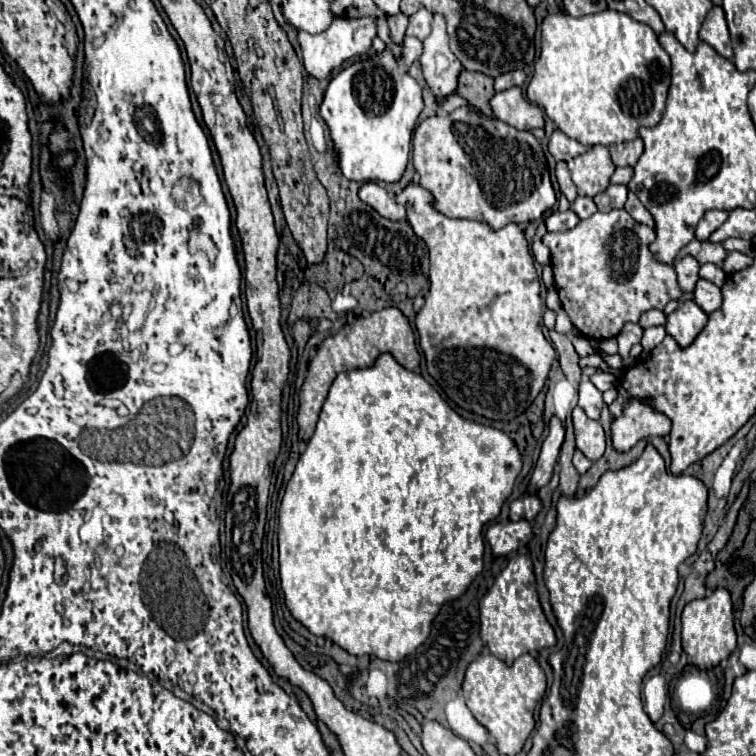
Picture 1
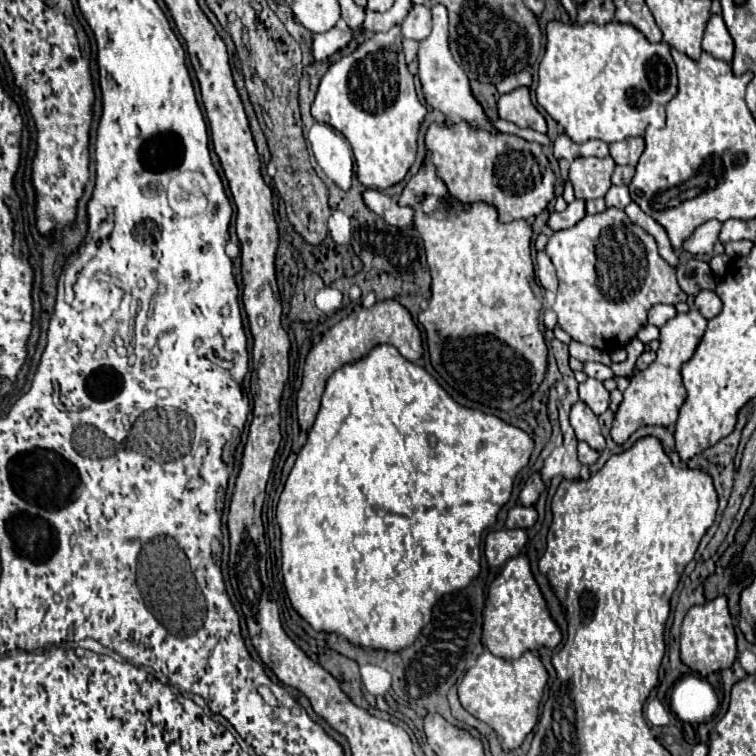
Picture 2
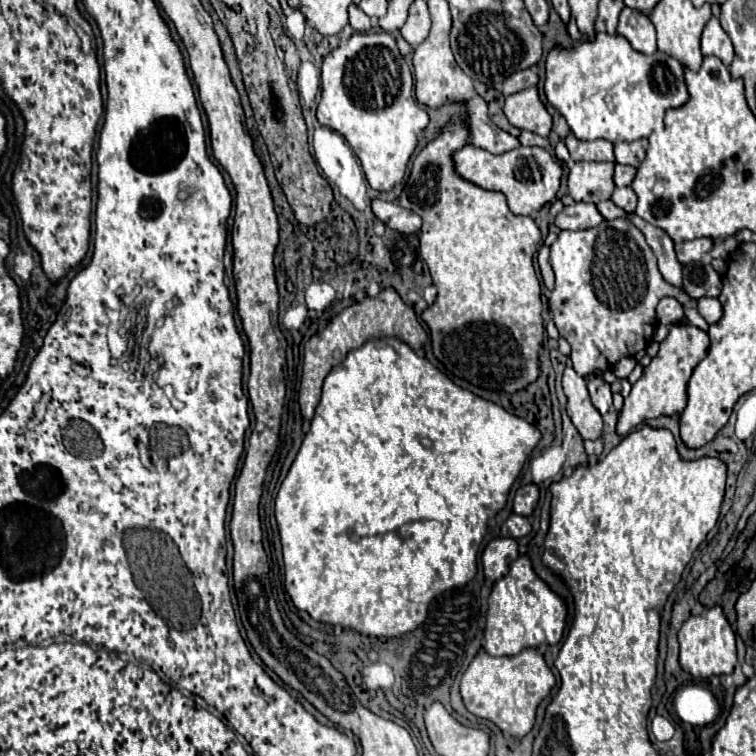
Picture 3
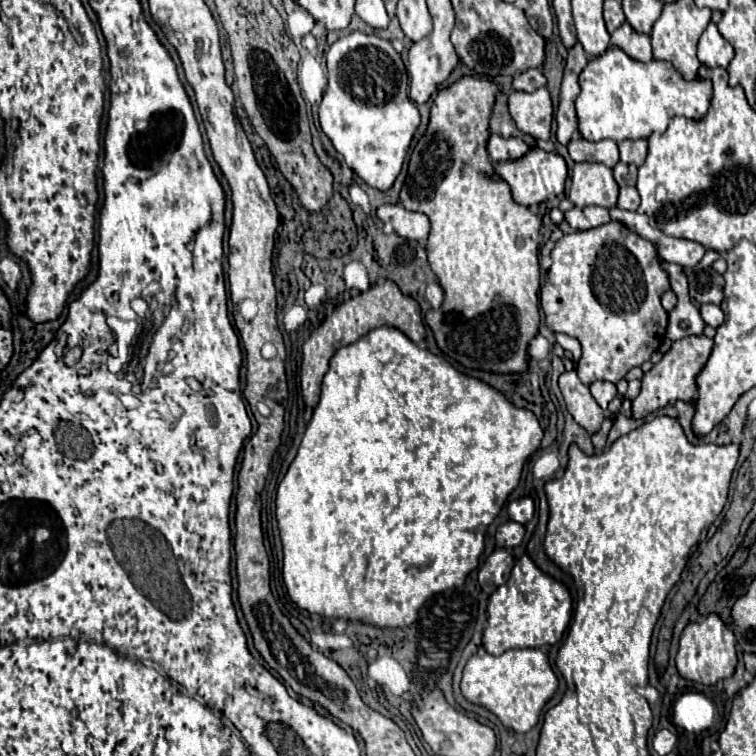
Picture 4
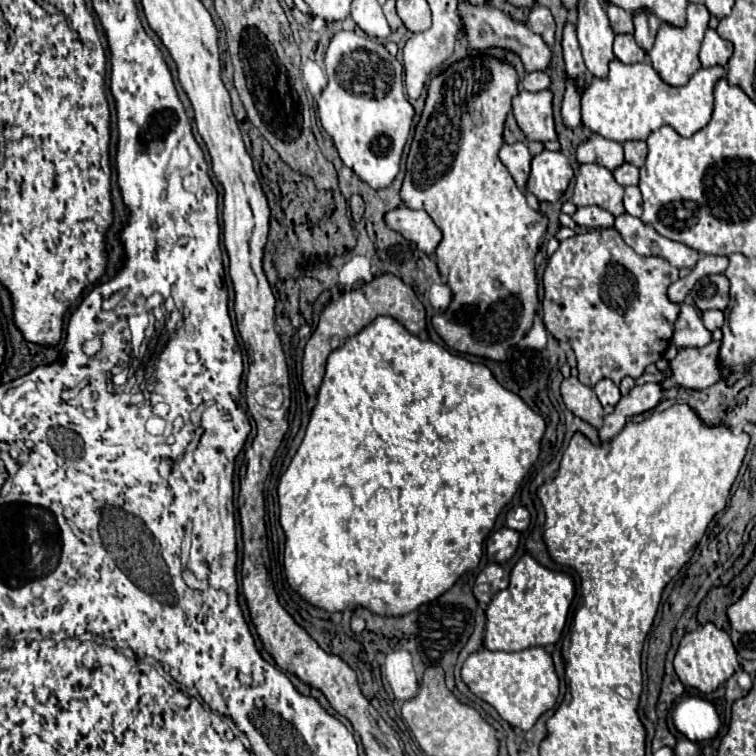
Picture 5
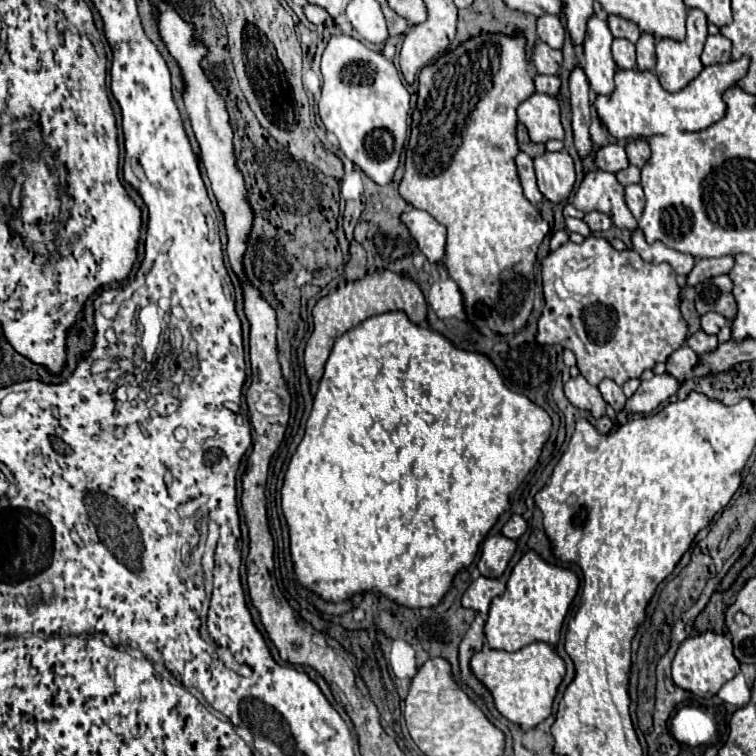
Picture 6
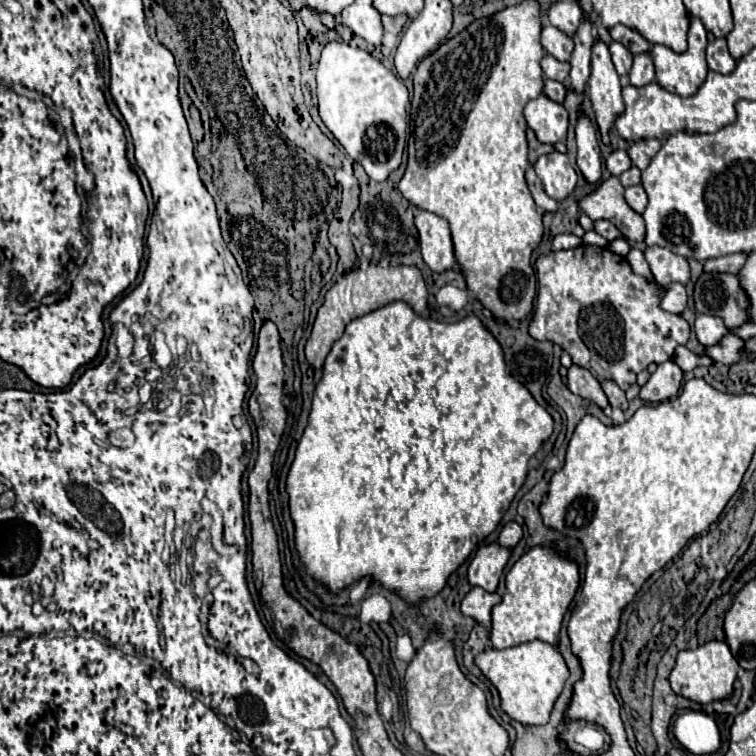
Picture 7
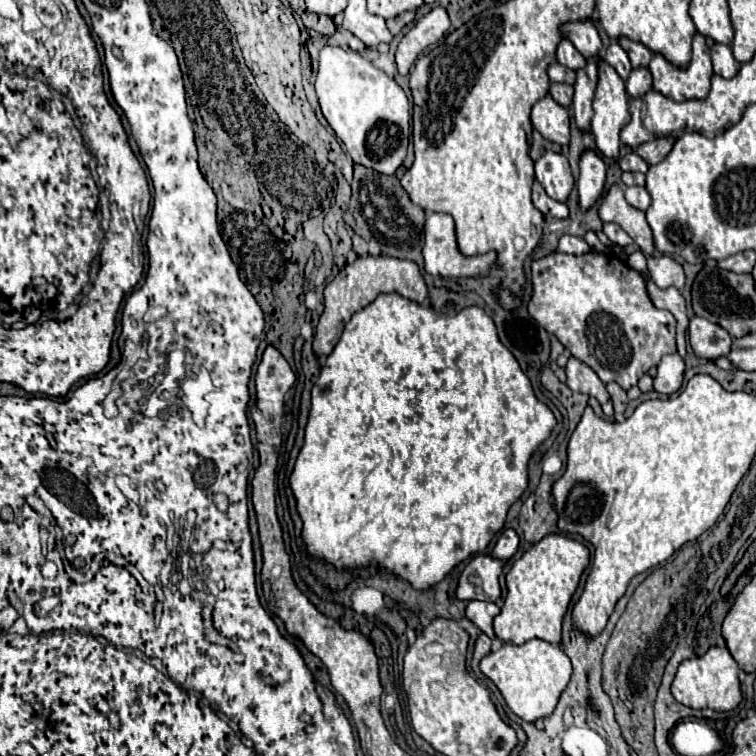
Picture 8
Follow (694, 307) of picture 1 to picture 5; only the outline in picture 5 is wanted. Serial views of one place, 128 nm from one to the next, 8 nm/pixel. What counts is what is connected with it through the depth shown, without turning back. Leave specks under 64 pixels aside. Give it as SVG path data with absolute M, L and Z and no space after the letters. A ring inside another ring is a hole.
M710 342L704 348L684 348L678 352L678 356L670 362L672 376L662 382L662 386L668 390L674 384L692 388L692 390L704 390L712 384L716 384L722 378L722 368L718 364L718 350L720 342Z

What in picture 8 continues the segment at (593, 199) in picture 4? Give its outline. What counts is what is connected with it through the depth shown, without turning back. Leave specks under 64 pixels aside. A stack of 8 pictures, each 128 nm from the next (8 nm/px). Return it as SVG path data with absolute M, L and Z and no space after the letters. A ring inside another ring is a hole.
M612 186L610 192L606 194L602 206L600 206L600 218L604 222L614 222L618 224L638 246L644 254L654 254L654 238L652 230L646 222L646 216L642 210L636 210L630 206L624 198L622 186Z

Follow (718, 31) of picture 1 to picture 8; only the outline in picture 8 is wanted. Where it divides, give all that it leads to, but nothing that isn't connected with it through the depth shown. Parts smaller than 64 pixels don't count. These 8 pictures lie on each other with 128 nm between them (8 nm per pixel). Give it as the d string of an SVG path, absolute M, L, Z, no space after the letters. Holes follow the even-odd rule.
M714 44L714 48L710 50L712 56L712 64L714 64L714 72L720 74L722 78L732 78L736 76L736 72L740 70L740 62L734 60L730 46L726 44Z

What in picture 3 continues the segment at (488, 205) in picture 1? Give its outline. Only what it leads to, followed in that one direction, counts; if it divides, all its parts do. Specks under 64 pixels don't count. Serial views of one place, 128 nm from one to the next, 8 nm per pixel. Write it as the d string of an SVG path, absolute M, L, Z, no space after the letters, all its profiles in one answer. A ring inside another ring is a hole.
M466 144L454 154L454 166L462 178L474 182L476 186L502 192L508 198L508 208L520 216L530 216L538 212L546 202L552 202L562 178L562 166L544 148L538 146L520 146L496 156L482 148Z

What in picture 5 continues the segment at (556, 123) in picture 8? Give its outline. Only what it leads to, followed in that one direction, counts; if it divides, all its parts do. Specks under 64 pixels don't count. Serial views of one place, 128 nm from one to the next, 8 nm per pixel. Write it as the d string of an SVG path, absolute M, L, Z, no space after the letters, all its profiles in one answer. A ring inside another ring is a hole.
M520 90L520 94L512 100L512 110L518 126L526 134L528 140L556 140L554 130L554 114L552 114L552 92L528 92Z

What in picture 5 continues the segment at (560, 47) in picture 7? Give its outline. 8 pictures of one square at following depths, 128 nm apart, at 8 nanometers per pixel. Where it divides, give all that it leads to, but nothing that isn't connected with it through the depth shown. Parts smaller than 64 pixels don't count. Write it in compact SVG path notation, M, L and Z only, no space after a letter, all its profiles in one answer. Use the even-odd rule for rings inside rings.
M534 6L530 10L530 16L528 16L528 26L538 34L542 36L542 40L548 44L548 46L554 46L554 34L556 34L556 22L550 14L548 8L544 6Z

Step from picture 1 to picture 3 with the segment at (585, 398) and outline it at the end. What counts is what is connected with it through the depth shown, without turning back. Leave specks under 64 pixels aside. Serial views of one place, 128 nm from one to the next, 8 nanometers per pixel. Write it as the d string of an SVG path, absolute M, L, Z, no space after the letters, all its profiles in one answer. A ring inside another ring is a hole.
M592 378L592 380L588 380L588 392L590 392L594 406L600 410L600 414L606 414L608 408L612 406L610 384L604 382L602 378Z

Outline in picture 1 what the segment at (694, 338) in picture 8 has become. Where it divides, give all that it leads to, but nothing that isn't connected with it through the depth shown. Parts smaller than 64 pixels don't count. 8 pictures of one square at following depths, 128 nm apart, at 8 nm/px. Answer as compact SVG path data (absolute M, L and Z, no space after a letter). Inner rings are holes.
M700 280L696 284L696 290L694 290L694 302L706 312L714 312L722 306L722 292L718 286L714 286L712 282L708 280Z

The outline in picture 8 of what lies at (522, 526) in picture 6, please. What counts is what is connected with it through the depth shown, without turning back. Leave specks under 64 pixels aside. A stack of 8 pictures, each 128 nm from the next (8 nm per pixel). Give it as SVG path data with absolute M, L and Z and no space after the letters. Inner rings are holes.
M508 528L500 534L500 538L492 550L492 556L498 560L510 560L516 554L516 550L518 550L518 534L512 528Z

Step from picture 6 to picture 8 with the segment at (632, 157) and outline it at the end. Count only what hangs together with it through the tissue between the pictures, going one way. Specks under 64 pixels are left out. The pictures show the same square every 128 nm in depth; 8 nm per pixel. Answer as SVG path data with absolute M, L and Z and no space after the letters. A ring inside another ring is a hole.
M666 136L666 138L656 138L652 142L646 142L642 146L638 146L634 152L640 154L648 164L658 164L660 160L664 160L664 156L672 150L672 144L676 142L676 138Z

